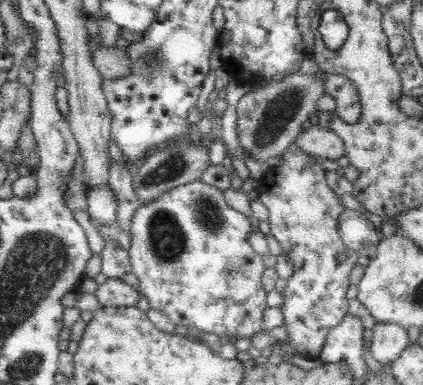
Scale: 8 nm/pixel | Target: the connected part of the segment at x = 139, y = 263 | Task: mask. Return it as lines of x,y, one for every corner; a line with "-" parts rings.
202,180
194,181
188,185
182,185
165,193
158,201
143,204
132,223
133,248
131,249
131,260
135,268
136,274
140,277
141,289
140,293
144,292
150,299
153,309
159,310
164,315
168,316
176,325
195,326
204,332
209,332
208,338
214,340
219,336
229,336
231,340
238,338
249,338
253,335
265,332
265,312
268,309
268,291
262,285
262,277
266,273
266,263
262,259
262,254
258,253
252,243
250,243
250,235
252,231
256,231
255,227
250,222
250,217
244,215
240,211
236,211
234,207
228,205
224,190
209,185

